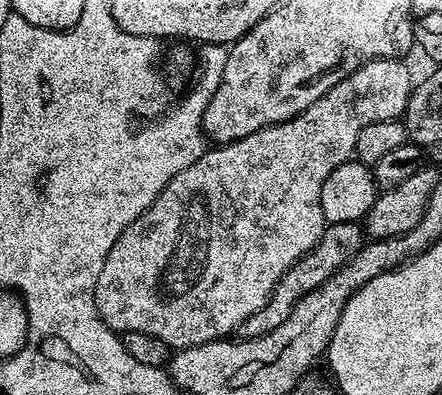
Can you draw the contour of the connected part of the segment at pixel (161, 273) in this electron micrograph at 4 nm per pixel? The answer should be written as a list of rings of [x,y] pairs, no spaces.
[[[373,59],[370,63],[364,63],[355,73],[341,79],[335,89],[328,91],[315,105],[303,109],[303,113],[296,115],[294,119],[288,119],[282,123],[276,123],[270,127],[259,129],[259,133],[251,133],[251,137],[233,139],[229,143],[210,146],[195,161],[195,165],[187,165],[183,173],[171,177],[171,181],[159,193],[159,197],[137,218],[128,229],[115,241],[111,253],[107,253],[107,261],[103,261],[103,273],[101,282],[97,284],[97,305],[101,308],[101,320],[112,331],[134,331],[135,333],[151,333],[151,337],[159,337],[159,341],[167,341],[170,349],[182,347],[198,347],[204,343],[211,343],[214,339],[224,339],[232,336],[233,330],[244,328],[245,322],[253,313],[259,313],[263,305],[273,295],[279,281],[288,273],[302,257],[311,249],[317,247],[317,242],[323,237],[326,229],[323,217],[323,205],[321,204],[321,190],[323,181],[331,177],[339,165],[350,162],[354,158],[355,137],[359,137],[359,129],[371,125],[375,121],[387,121],[388,119],[401,119],[405,113],[405,106],[415,86],[415,79],[409,76],[409,71],[404,67],[401,59]]]

